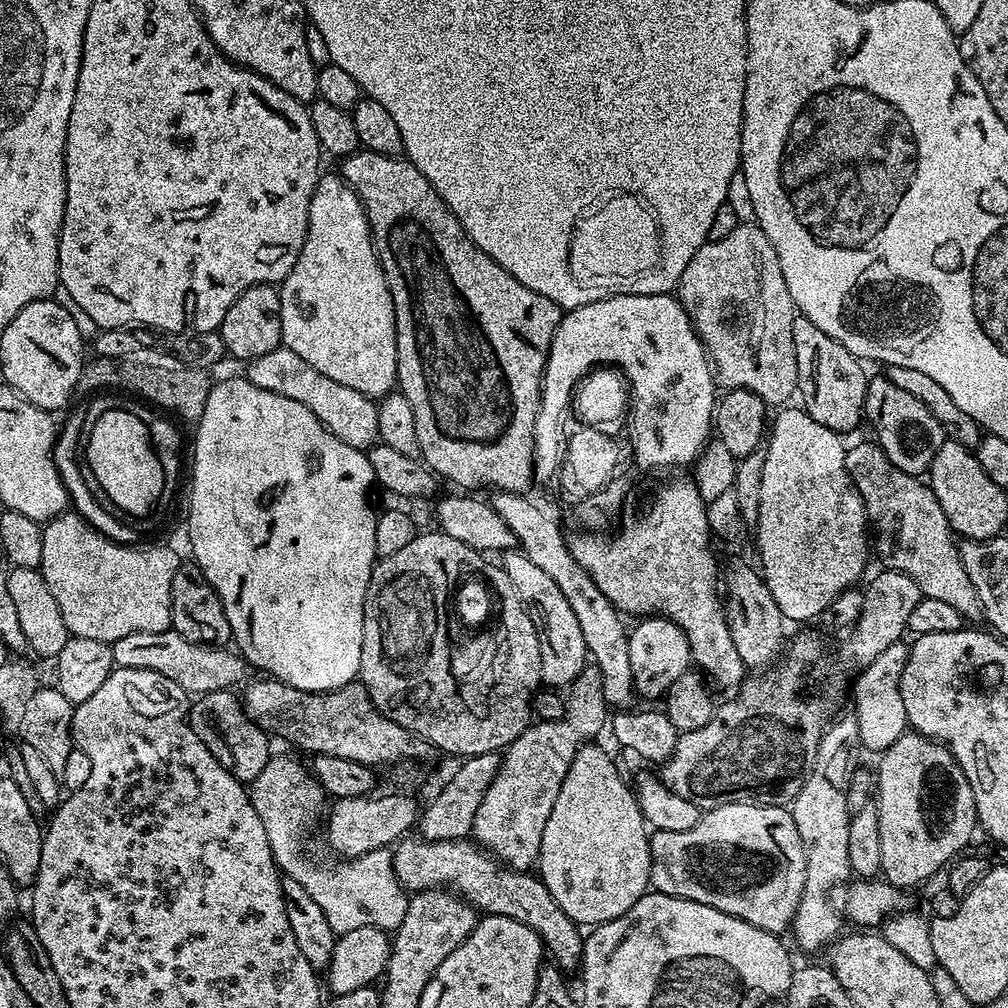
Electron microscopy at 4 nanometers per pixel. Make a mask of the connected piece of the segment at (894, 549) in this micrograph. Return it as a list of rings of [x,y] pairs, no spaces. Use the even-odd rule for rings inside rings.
[[[869,442],[869,444],[856,444],[845,451],[846,470],[858,490],[858,494],[864,503],[864,515],[868,517],[871,535],[874,537],[874,552],[880,555],[880,560],[885,569],[901,572],[914,582],[918,582],[921,597],[929,596],[938,598],[946,602],[949,606],[954,606],[958,614],[964,616],[965,621],[976,622],[982,616],[978,590],[970,582],[966,575],[966,566],[962,566],[960,549],[954,539],[954,533],[946,514],[942,514],[942,506],[938,498],[932,493],[931,487],[920,476],[911,476],[886,458],[886,454],[880,449],[879,444]]]

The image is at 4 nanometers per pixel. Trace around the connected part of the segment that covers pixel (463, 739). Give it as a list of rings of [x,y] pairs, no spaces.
[[[433,530],[418,534],[398,554],[383,557],[373,567],[372,577],[364,599],[364,625],[362,626],[362,654],[359,679],[380,713],[402,726],[407,732],[421,736],[433,749],[449,752],[452,756],[467,758],[478,754],[499,753],[527,730],[532,716],[535,686],[522,686],[522,700],[490,700],[488,708],[482,708],[472,692],[458,676],[446,638],[482,638],[486,634],[506,628],[506,616],[476,616],[482,612],[482,600],[458,602],[458,576],[500,576],[504,569],[483,560],[476,549],[450,538],[446,533]]]

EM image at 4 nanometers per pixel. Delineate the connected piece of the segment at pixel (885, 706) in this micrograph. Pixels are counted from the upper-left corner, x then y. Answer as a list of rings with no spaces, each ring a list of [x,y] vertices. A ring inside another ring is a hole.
[[[904,642],[886,646],[886,650],[882,650],[882,654],[878,654],[878,658],[874,658],[874,662],[870,662],[870,666],[866,666],[854,680],[858,704],[854,715],[858,722],[860,743],[875,754],[883,754],[890,746],[894,746],[894,742],[898,742],[902,733],[910,728],[900,689],[902,670],[908,661],[908,649],[909,645]]]

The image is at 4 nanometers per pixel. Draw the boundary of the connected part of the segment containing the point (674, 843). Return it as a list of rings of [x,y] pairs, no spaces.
[[[723,804],[717,808],[707,809],[701,815],[690,830],[666,830],[665,832],[653,831],[648,841],[650,846],[650,884],[655,891],[666,894],[667,896],[680,896],[683,900],[693,900],[702,902],[714,910],[722,910],[734,918],[742,918],[754,926],[758,926],[767,932],[784,934],[789,931],[794,914],[798,910],[798,902],[802,902],[802,890],[806,886],[806,850],[802,838],[798,834],[798,826],[794,826],[794,818],[787,807],[775,804]]]

